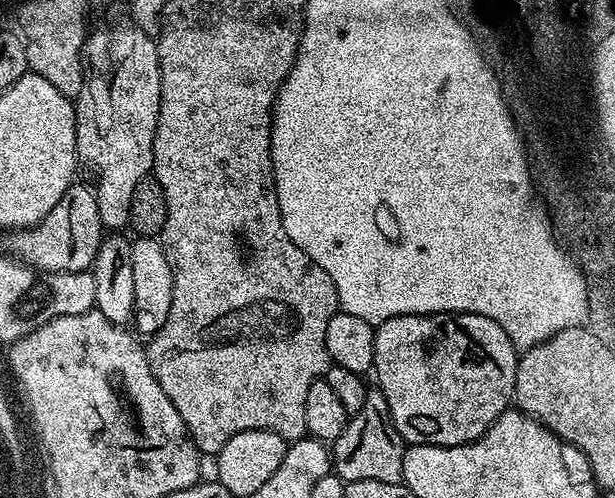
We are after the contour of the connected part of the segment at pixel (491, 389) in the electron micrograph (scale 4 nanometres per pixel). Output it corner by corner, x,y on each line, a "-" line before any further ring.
402,314
378,323
375,332
375,365
373,375
377,381
377,389
385,396
389,404
389,412
393,416
393,424
397,432
401,432
404,443
416,446
464,446
466,442
476,442
485,431
497,421
512,405
515,396
515,381
520,355
517,348
509,340
505,328
493,320
480,314

